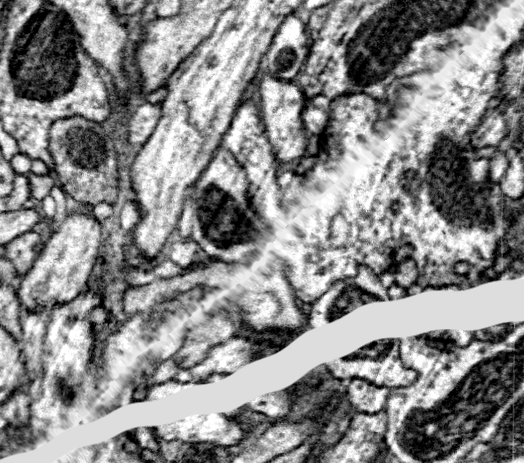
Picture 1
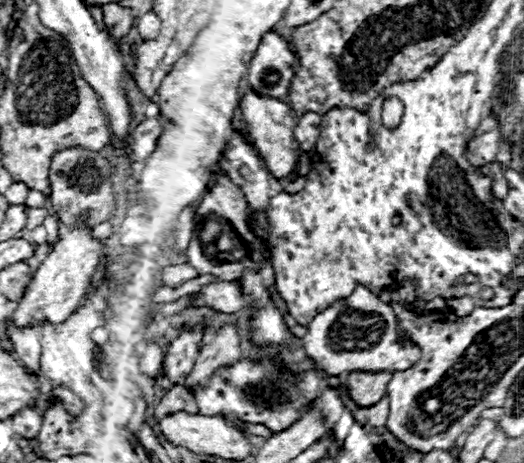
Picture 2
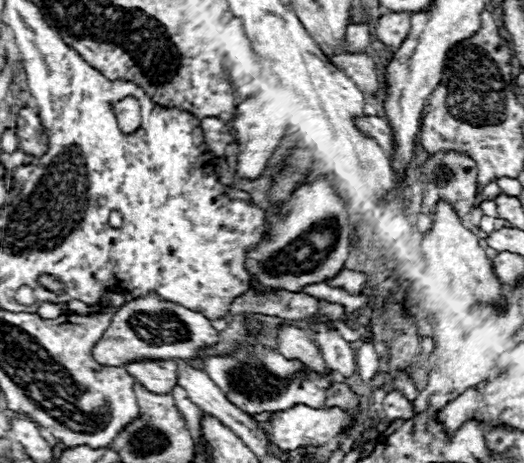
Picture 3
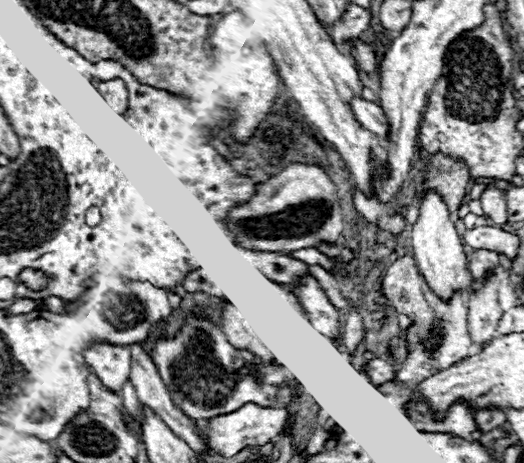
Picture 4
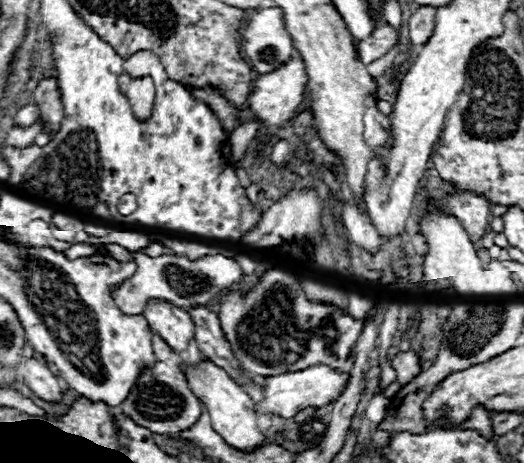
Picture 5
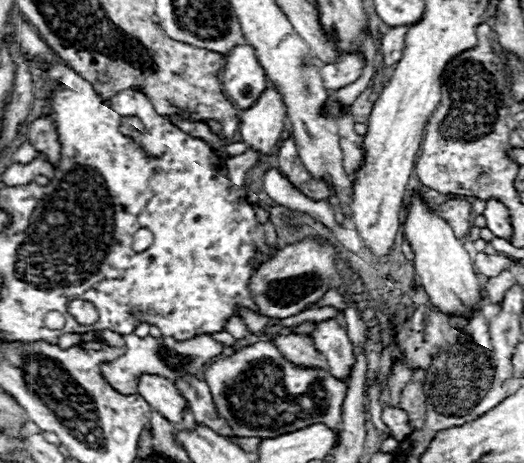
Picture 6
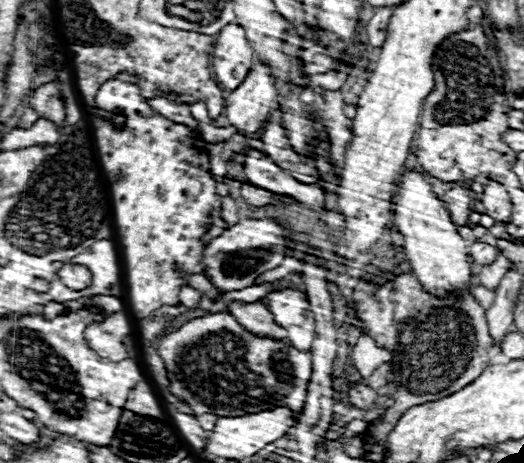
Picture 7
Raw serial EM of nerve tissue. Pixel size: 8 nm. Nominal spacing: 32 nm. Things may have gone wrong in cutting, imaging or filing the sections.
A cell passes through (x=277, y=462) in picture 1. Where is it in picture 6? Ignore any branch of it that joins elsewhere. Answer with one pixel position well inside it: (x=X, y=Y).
(x=219, y=460)

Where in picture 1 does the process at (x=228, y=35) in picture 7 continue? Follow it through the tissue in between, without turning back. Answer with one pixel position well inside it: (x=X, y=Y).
(x=290, y=49)

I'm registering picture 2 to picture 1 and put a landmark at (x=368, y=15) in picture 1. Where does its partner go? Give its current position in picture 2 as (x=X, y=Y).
(x=352, y=27)

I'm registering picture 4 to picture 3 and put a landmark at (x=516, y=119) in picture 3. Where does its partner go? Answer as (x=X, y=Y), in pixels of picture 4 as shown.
(x=514, y=118)

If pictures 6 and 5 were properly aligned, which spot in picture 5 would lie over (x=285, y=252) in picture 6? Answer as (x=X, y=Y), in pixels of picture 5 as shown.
(x=265, y=219)

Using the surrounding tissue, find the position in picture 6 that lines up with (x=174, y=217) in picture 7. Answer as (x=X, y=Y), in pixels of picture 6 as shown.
(x=215, y=244)

